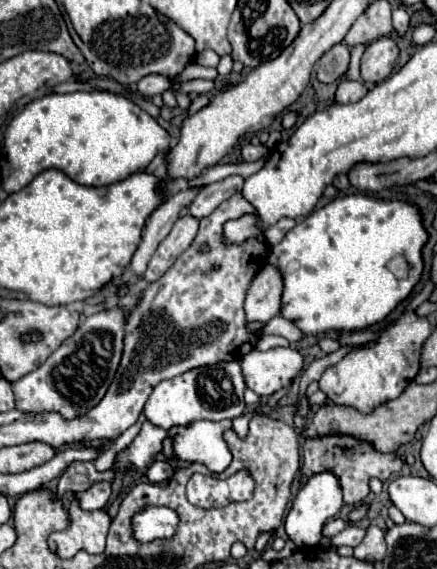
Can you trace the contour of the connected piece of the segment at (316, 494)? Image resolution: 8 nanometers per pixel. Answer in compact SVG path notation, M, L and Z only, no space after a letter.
M317 473L309 479L309 483L297 493L287 517L285 517L285 531L289 535L289 539L301 549L301 547L313 547L319 545L319 541L323 539L321 529L325 525L327 519L335 517L343 507L343 499L341 499L341 485L337 481L337 477L333 473Z

